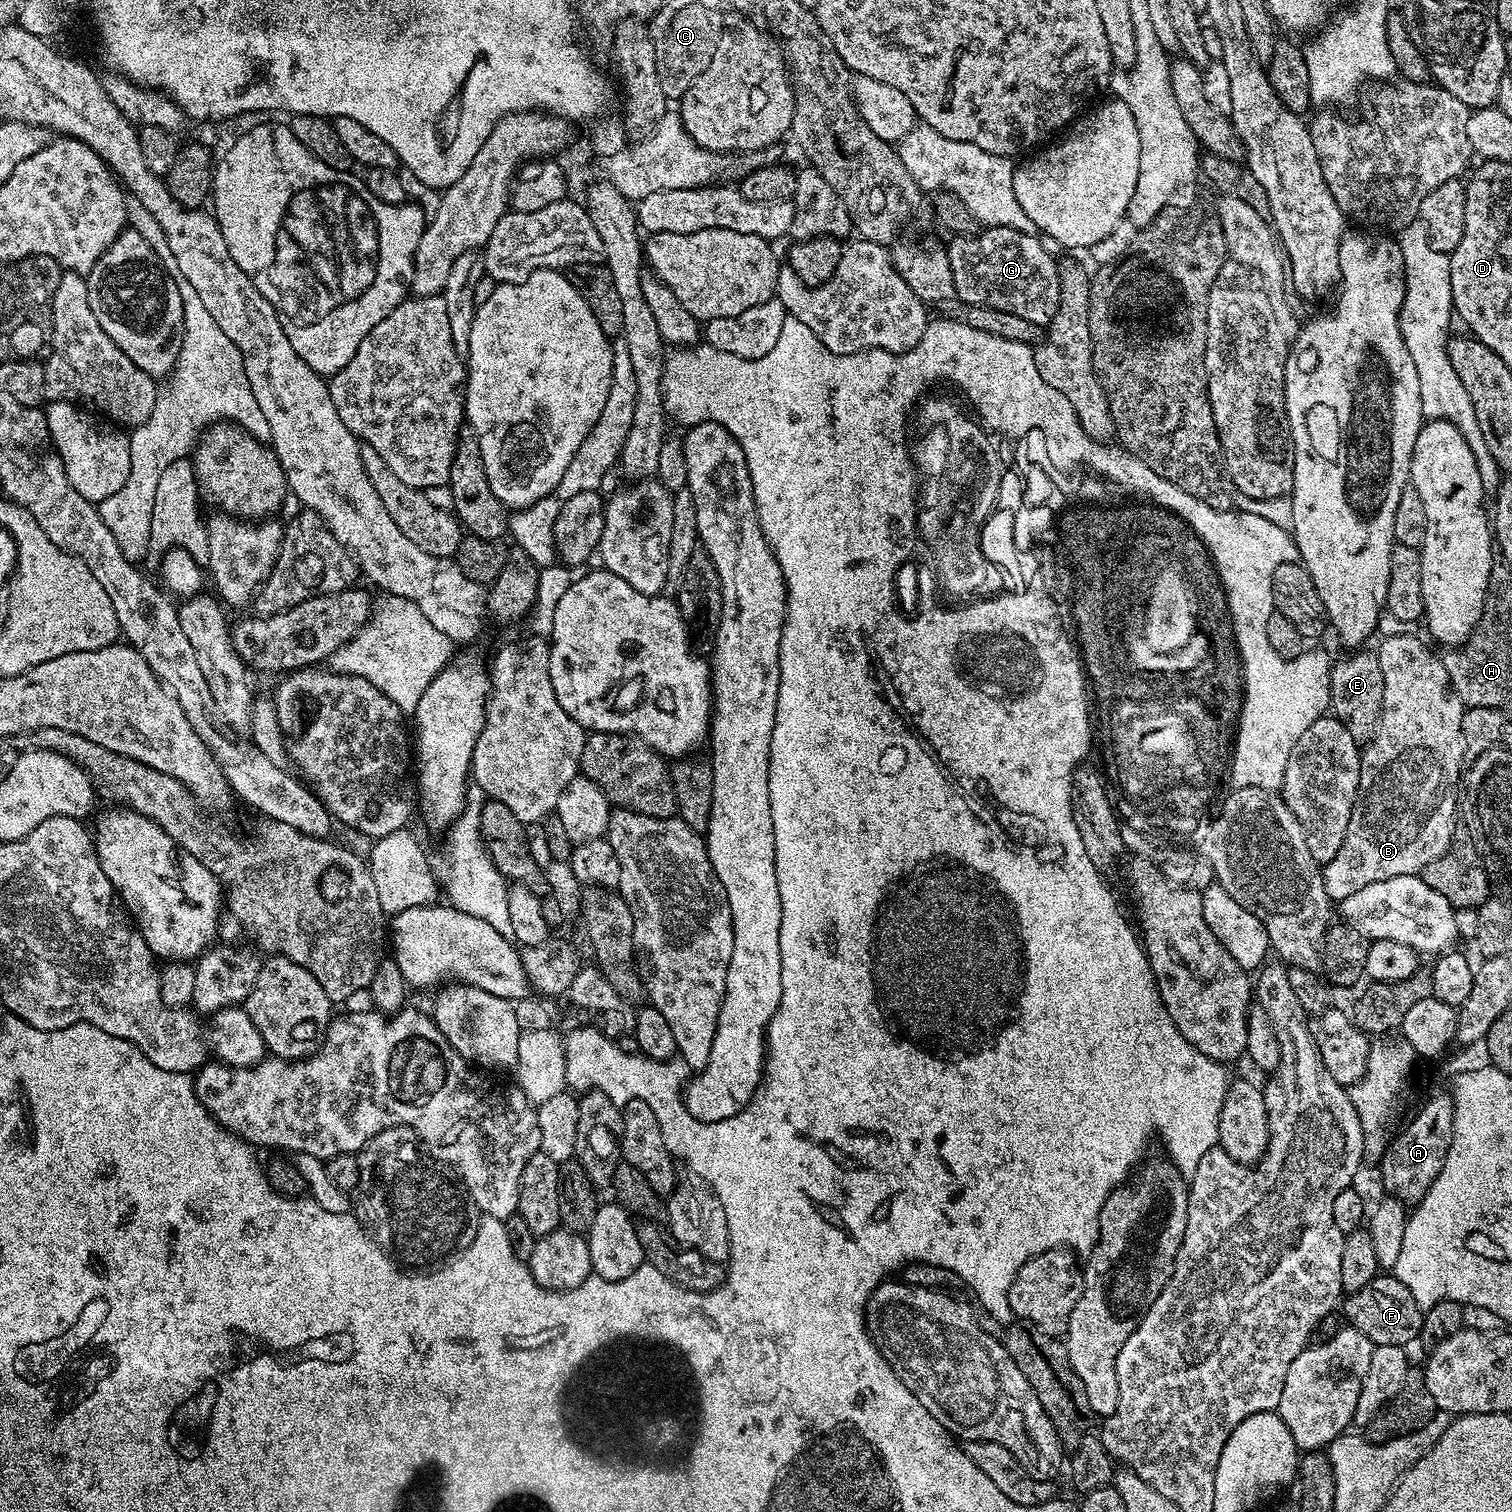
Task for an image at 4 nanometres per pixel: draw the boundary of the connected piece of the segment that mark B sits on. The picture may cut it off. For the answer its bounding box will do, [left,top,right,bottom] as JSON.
[1322,635,1466,901]

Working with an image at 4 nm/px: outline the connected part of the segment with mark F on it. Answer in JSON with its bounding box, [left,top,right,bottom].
[1342,1274,1424,1346]

